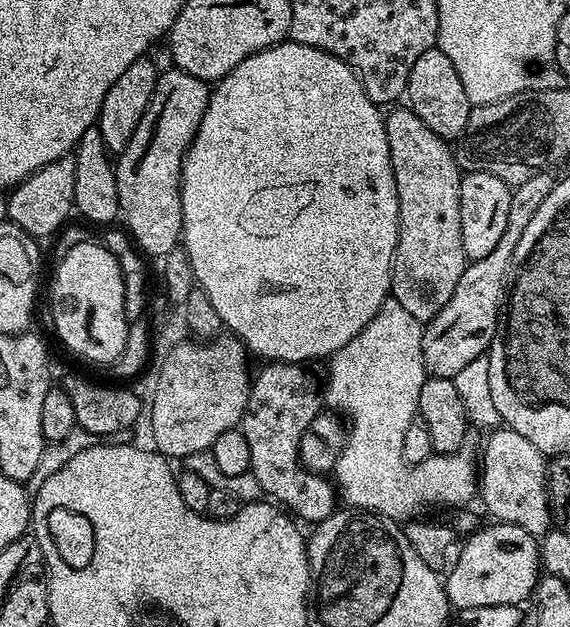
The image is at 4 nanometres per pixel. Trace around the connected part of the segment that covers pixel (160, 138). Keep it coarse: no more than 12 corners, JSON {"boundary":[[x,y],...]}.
{"boundary":[[157,75],[114,164],[123,227],[148,258],[181,247],[180,175],[205,81]]}

